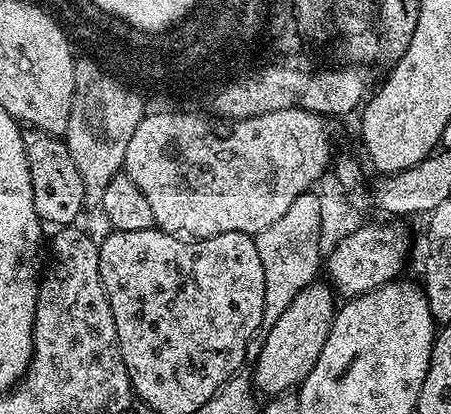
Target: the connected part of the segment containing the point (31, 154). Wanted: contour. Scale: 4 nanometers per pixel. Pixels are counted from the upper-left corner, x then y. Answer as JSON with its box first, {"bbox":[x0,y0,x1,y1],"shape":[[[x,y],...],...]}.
{"bbox":[22,128,87,227],"shape":[[[27,128],[22,134],[28,171],[32,179],[32,199],[39,218],[47,226],[70,227],[87,208],[84,195],[84,181],[80,179],[80,171],[76,171],[76,163],[68,151],[65,140],[53,133],[42,133],[39,129]]]}

